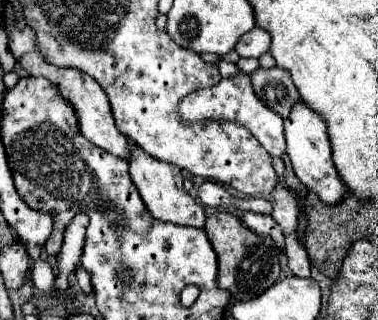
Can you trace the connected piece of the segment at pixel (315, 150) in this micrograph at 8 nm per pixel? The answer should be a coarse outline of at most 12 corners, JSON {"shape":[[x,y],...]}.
{"shape":[[303,101],[285,119],[295,177],[327,205],[345,185],[327,125]]}

